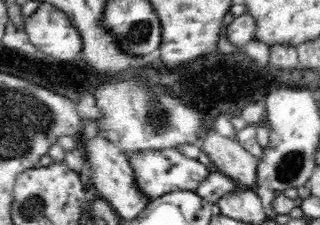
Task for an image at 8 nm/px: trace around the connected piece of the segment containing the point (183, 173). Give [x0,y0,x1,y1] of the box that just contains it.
[127,148,210,201]

